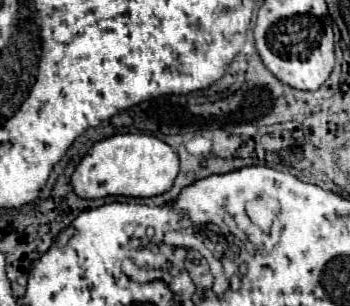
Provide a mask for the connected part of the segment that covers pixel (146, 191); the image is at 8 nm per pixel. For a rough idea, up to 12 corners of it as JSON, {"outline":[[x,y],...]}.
{"outline":[[154,135],[98,141],[72,175],[84,199],[170,191],[178,153]]}

